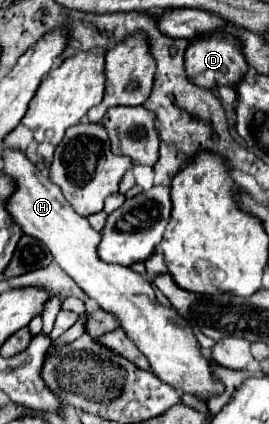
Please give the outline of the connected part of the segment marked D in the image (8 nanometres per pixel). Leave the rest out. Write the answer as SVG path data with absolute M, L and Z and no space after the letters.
M202 37L200 41L194 41L184 55L184 69L186 69L186 77L192 85L204 87L204 89L216 89L216 87L236 87L238 81L244 77L244 73L248 71L248 65L244 61L242 55L242 47L238 47L238 41L234 37Z

